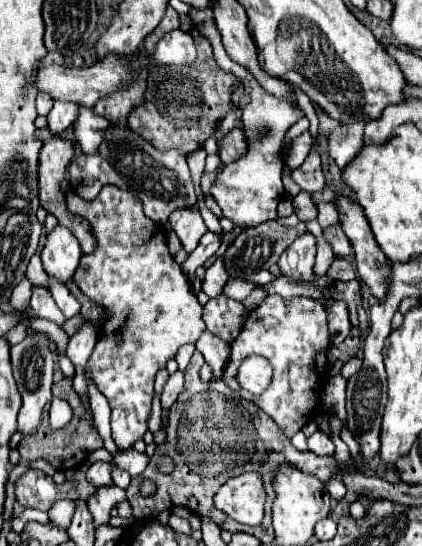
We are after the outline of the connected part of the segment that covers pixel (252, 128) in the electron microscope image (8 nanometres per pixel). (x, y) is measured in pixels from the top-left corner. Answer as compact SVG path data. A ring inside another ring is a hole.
M207 20L207 22L199 24L197 28L199 28L199 32L205 32L205 36L211 40L215 60L220 68L233 72L239 79L249 80L249 86L251 86L249 100L241 108L241 122L243 122L245 136L249 140L247 152L239 160L227 164L221 170L221 174L217 174L217 180L211 186L209 194L215 198L215 202L223 210L223 216L233 220L233 224L237 224L237 226L245 224L247 228L255 228L267 220L277 218L277 204L285 192L283 182L281 182L283 158L281 158L281 142L279 140L283 140L287 130L297 120L301 120L305 114L297 106L297 102L293 102L289 98L277 98L277 96L267 94L263 90L263 86L253 78L253 74L247 68L243 68L230 59L223 44L221 44L221 36L219 36L213 20Z

